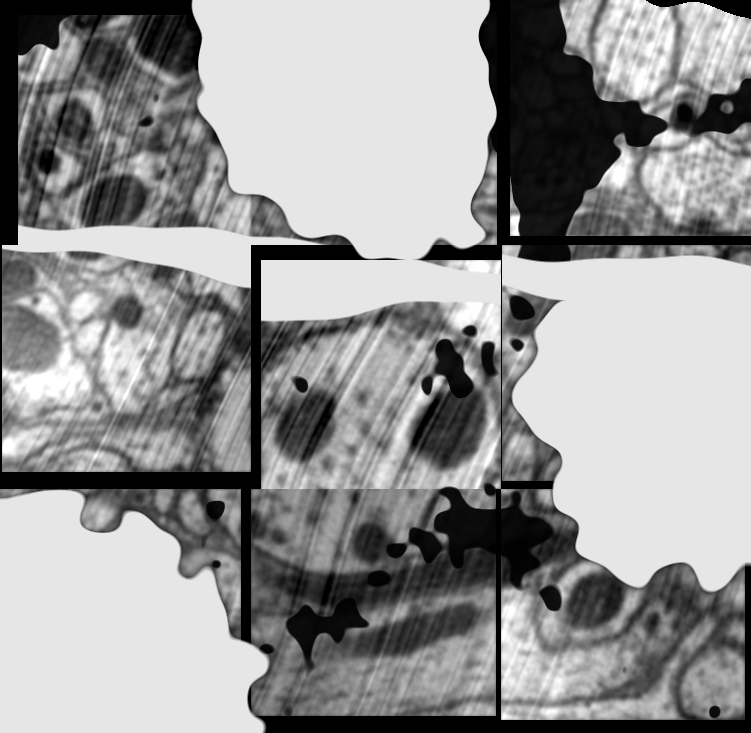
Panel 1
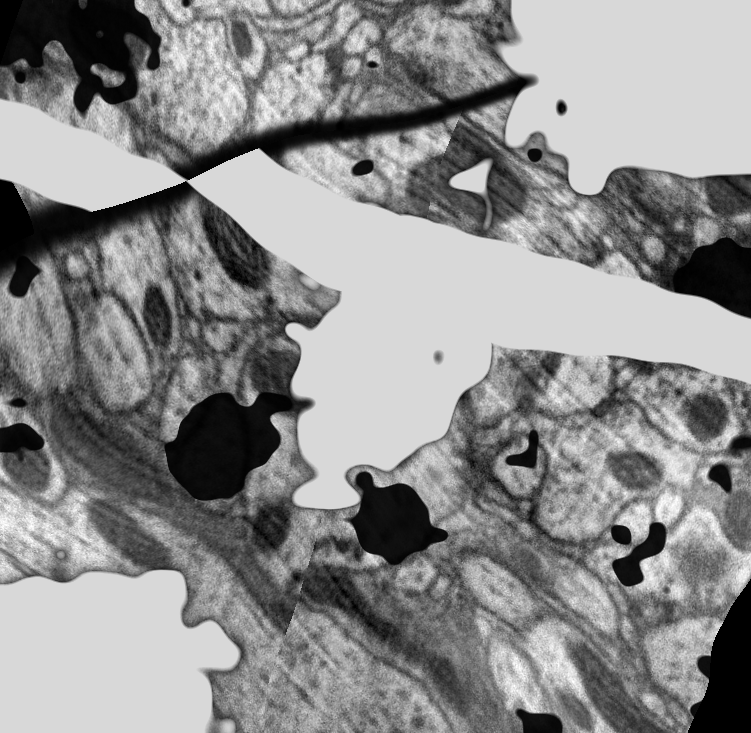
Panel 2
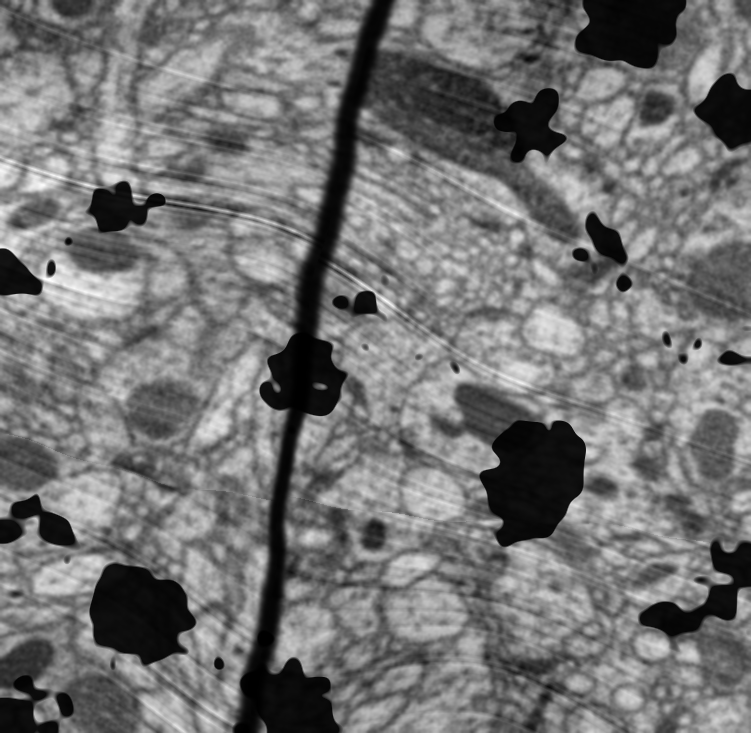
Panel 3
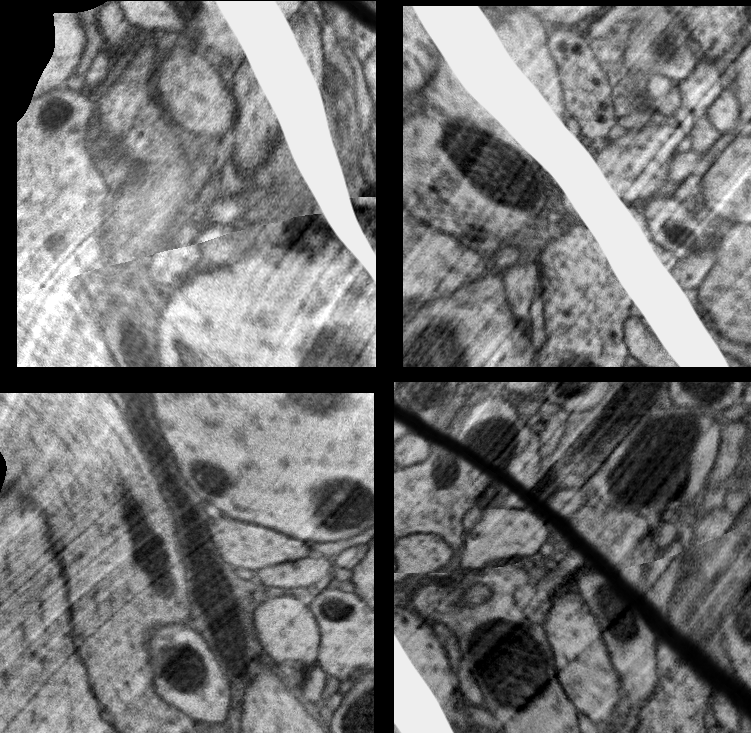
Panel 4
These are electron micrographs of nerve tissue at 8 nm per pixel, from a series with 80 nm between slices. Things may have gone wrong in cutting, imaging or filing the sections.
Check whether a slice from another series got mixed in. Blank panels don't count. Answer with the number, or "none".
3

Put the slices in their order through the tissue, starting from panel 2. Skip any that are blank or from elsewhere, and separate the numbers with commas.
2, 4, 1

